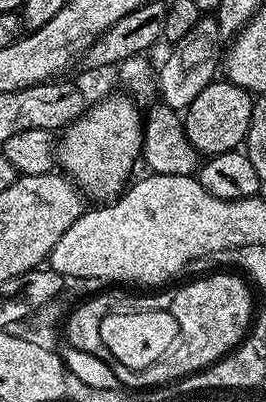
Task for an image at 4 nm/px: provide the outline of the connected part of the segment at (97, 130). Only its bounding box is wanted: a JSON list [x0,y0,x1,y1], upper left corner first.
[58,93,142,203]

